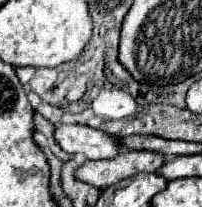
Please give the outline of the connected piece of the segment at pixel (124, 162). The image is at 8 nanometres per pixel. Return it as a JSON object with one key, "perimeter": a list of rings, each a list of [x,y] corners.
{"perimeter":[[[123,150],[111,160],[85,160],[75,172],[79,180],[107,188],[137,172],[157,172],[165,164],[161,154],[149,150]]]}

